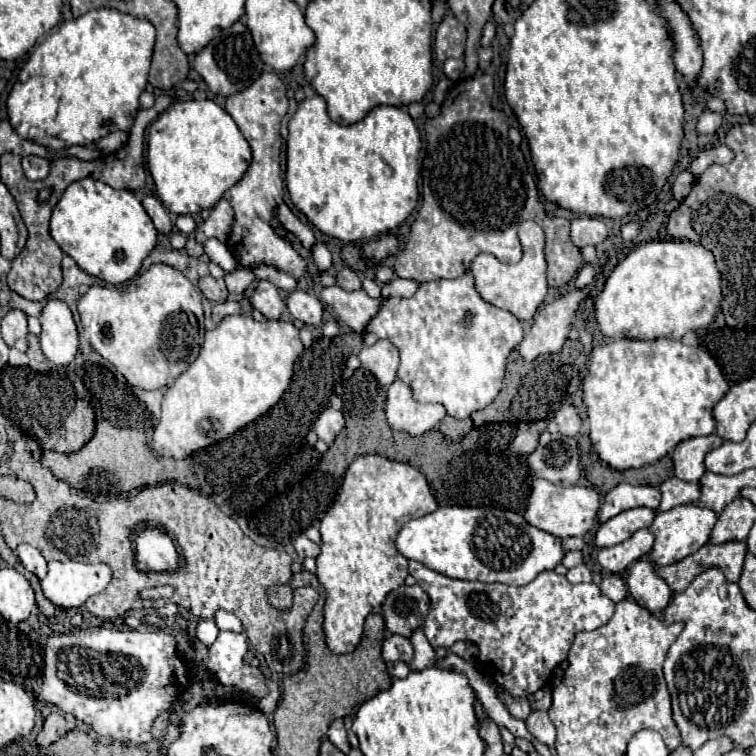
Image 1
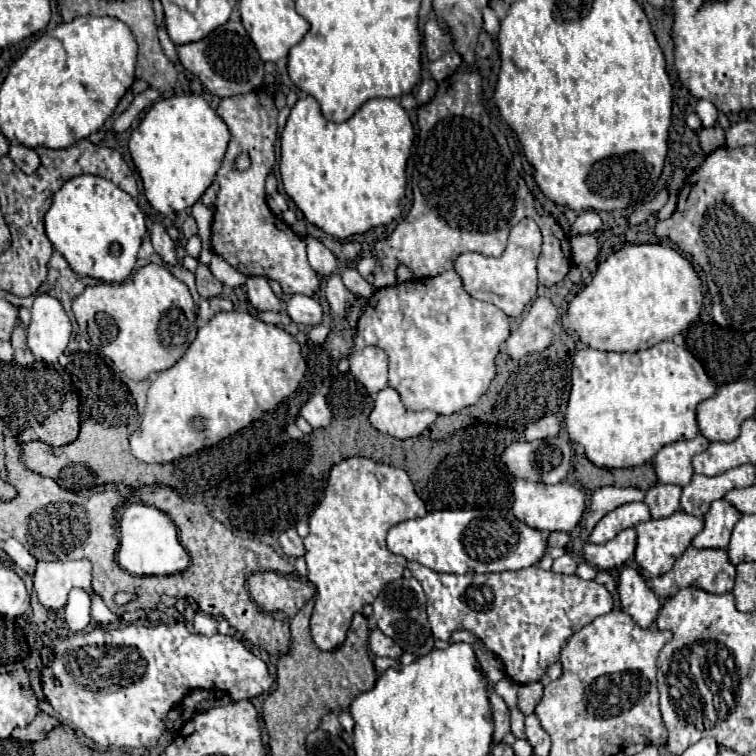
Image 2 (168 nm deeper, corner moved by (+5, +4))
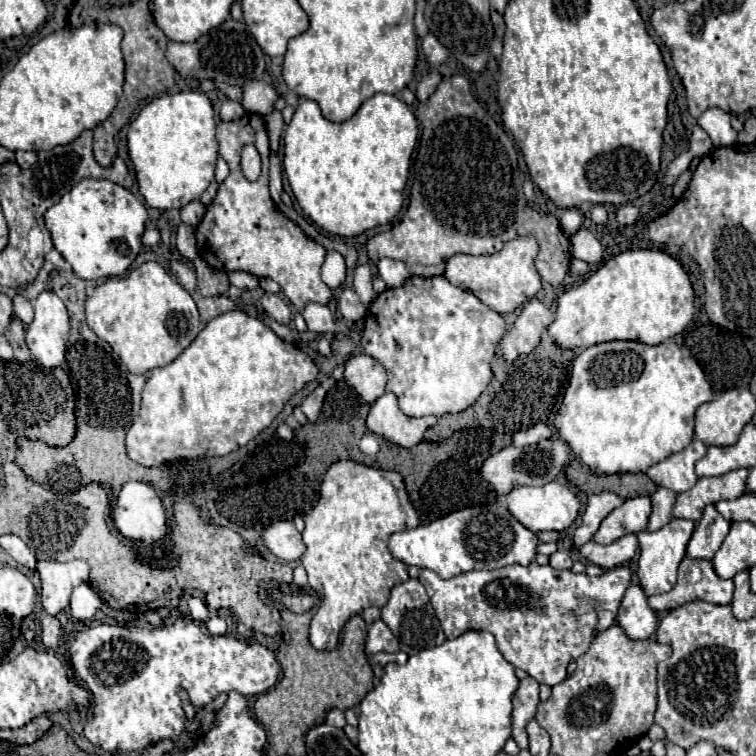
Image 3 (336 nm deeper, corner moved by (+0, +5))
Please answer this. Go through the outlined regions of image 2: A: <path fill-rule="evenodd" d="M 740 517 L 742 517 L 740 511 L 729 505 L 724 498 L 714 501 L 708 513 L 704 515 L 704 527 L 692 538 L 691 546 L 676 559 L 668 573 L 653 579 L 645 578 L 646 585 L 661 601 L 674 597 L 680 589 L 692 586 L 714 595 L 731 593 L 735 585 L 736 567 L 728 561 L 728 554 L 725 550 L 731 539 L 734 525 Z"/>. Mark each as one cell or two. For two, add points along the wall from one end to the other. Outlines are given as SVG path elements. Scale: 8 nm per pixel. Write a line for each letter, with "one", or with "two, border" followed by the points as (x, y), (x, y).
A: two, border (690, 546), (696, 548), (722, 548), (724, 550)

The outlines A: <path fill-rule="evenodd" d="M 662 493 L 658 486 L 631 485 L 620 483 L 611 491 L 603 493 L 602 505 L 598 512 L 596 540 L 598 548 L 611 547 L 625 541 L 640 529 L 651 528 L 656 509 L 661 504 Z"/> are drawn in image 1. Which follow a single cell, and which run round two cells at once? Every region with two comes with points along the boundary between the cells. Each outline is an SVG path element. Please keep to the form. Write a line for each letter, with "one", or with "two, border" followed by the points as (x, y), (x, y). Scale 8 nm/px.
A: two, border (655, 510), (648, 506), (637, 506), (619, 512), (615, 516), (598, 523)

